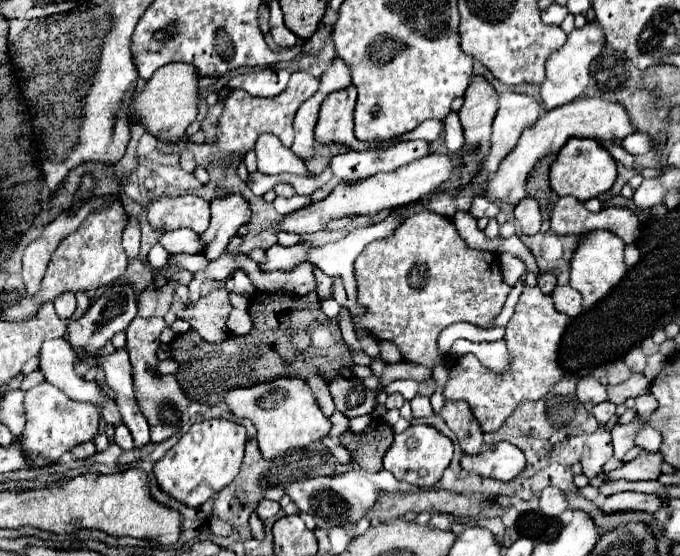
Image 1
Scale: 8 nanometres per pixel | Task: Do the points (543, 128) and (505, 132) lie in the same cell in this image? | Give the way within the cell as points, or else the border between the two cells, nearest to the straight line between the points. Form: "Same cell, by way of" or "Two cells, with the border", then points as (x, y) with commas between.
Two cells, with the border (484, 195), (487, 182), (495, 175), (501, 162), (513, 151), (523, 132), (535, 124), (543, 111)

